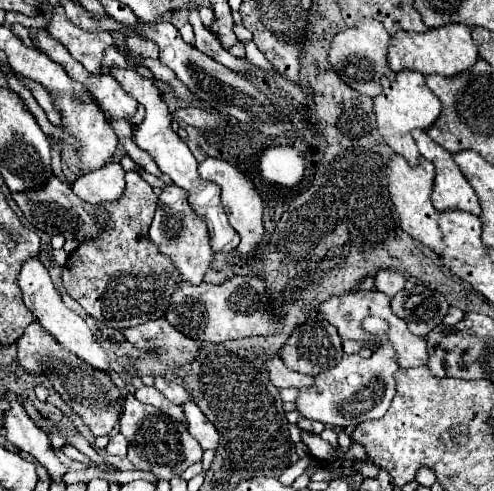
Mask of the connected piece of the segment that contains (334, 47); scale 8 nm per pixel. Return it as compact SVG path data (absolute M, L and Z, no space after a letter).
M363 20L357 28L345 28L335 34L329 50L329 64L339 72L345 84L349 84L359 94L375 98L381 94L381 76L387 76L389 80L395 78L393 70L387 66L387 52L389 52L391 36L387 30L373 20Z

